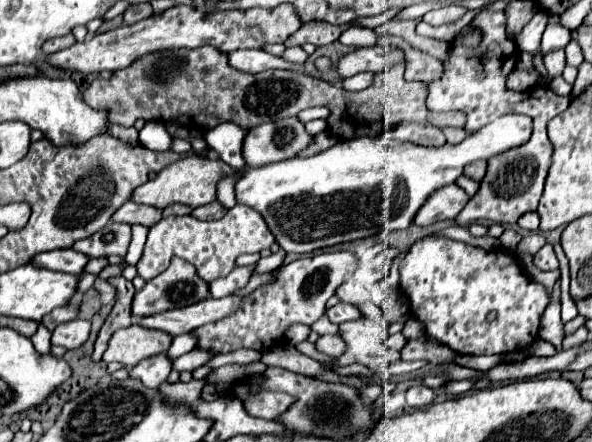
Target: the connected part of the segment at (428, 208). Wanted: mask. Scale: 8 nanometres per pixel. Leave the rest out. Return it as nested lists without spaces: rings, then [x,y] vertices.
[[[455,183],[451,187],[443,187],[443,191],[435,191],[435,195],[431,195],[431,199],[427,199],[427,203],[423,203],[423,207],[417,211],[415,225],[427,227],[437,221],[455,219],[467,201],[469,195]]]

